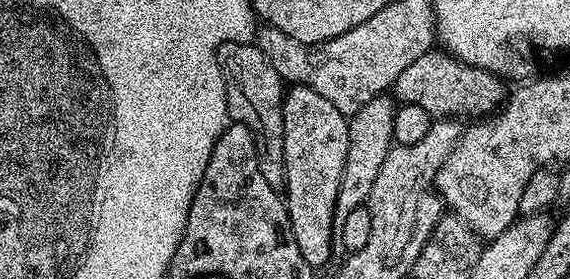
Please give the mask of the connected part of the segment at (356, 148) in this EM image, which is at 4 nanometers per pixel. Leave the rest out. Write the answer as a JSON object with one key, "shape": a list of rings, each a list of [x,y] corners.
{"shape":[[[378,95],[349,119],[349,150],[333,210],[333,248],[336,252],[342,250],[346,217],[353,209],[369,201],[372,184],[375,183],[379,168],[393,145],[395,109],[395,101],[389,95]]]}

